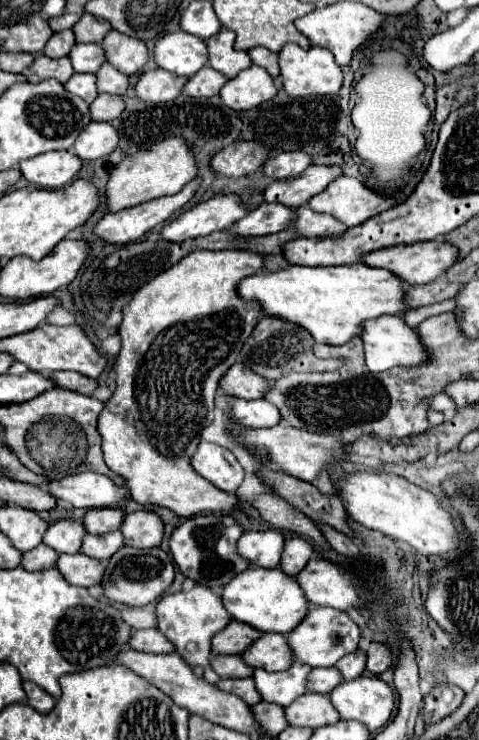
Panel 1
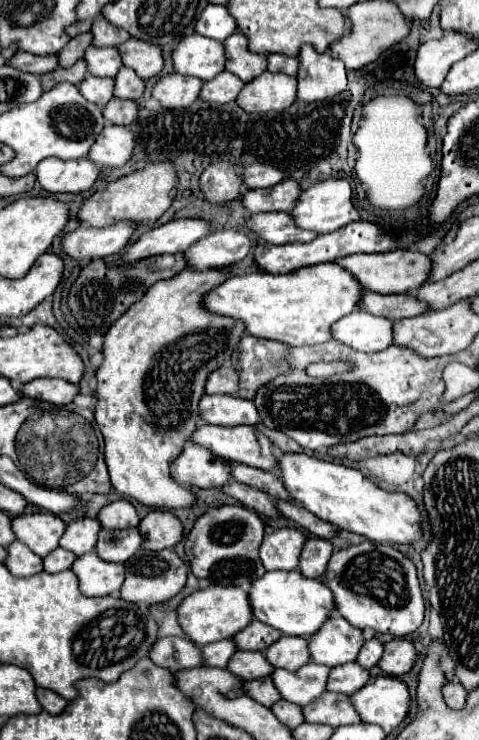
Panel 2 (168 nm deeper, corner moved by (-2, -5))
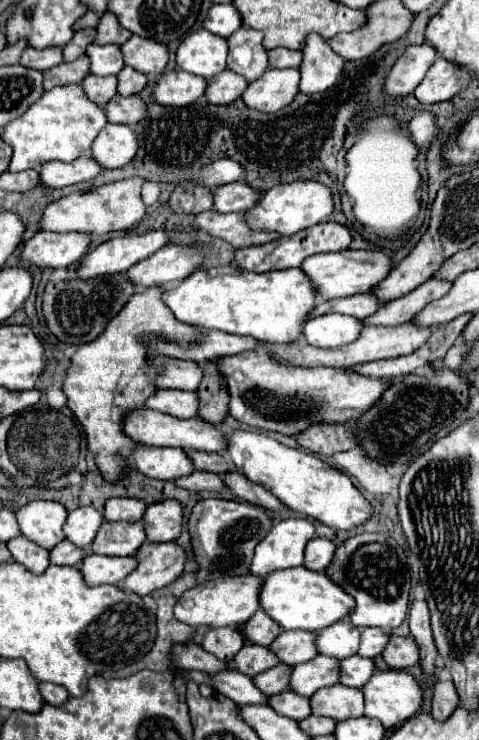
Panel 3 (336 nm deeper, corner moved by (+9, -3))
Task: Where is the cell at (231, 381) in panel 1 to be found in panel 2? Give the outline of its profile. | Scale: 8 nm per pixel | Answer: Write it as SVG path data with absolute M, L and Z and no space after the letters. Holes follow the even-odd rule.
M221 366L219 370L207 376L207 386L205 386L207 394L233 394L235 396L237 390L239 390L239 378L233 366Z

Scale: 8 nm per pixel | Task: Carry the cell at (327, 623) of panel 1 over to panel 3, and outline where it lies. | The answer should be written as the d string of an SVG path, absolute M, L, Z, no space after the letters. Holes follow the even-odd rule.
M346 618L330 624L328 628L316 632L316 648L324 656L332 658L348 658L358 652L358 628L354 628Z

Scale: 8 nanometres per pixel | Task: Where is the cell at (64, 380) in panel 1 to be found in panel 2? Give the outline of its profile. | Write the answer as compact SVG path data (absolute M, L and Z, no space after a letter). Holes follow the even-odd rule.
M45 378L31 380L23 384L21 390L23 390L23 398L39 398L59 406L73 402L73 398L79 394L77 384L69 384L65 380L45 380Z

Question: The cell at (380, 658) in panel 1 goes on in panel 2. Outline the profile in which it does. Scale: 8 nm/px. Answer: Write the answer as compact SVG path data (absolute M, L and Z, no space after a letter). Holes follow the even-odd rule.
M395 638L385 644L385 652L379 662L379 668L389 676L403 676L413 668L415 658L417 658L417 652L413 642Z

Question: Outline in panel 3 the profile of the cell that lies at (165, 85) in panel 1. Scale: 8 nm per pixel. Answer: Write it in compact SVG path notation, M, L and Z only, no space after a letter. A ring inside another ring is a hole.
M172 70L162 74L162 78L156 82L152 90L152 100L162 106L184 106L196 102L206 88L204 78L184 72L184 70Z

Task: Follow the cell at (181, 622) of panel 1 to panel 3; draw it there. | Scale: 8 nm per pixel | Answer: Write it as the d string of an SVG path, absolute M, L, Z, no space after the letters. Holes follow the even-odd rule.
M224 576L218 580L208 580L204 584L190 588L188 592L184 592L184 596L174 606L174 616L176 616L176 620L180 620L192 628L200 628L200 626L238 628L260 608L260 604L258 604L260 584L262 584L262 578L256 578L256 576L234 576L234 578Z

